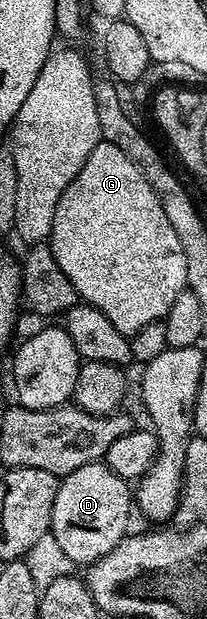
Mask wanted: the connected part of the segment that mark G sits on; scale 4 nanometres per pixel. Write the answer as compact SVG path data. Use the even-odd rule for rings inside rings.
M102 141L98 144L94 153L90 153L90 157L86 157L86 165L82 165L78 177L74 177L74 181L70 181L70 185L66 185L66 193L62 193L62 197L58 201L58 209L54 209L50 246L58 265L62 265L62 273L66 273L66 277L70 277L70 285L74 285L77 296L94 309L106 313L110 325L114 325L114 329L118 329L118 333L125 337L135 335L138 329L142 329L146 325L161 322L167 315L170 305L174 305L174 297L178 297L178 293L182 293L188 287L186 253L182 253L182 241L178 241L178 233L174 233L174 225L170 225L170 221L166 217L166 209L162 209L162 201L154 193L150 181L146 181L142 169L138 169L138 165L134 165L134 161L130 161L130 157L126 157L126 153L122 153L122 149L118 149L118 145L113 143Z

